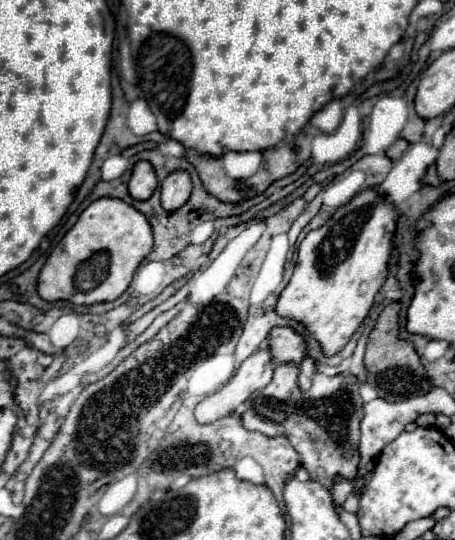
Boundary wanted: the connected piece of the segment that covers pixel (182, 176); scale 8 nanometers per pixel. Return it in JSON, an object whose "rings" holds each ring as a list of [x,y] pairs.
{"rings":[[[185,171],[171,173],[161,183],[161,205],[165,211],[173,213],[173,209],[181,209],[191,195],[191,179]]]}

